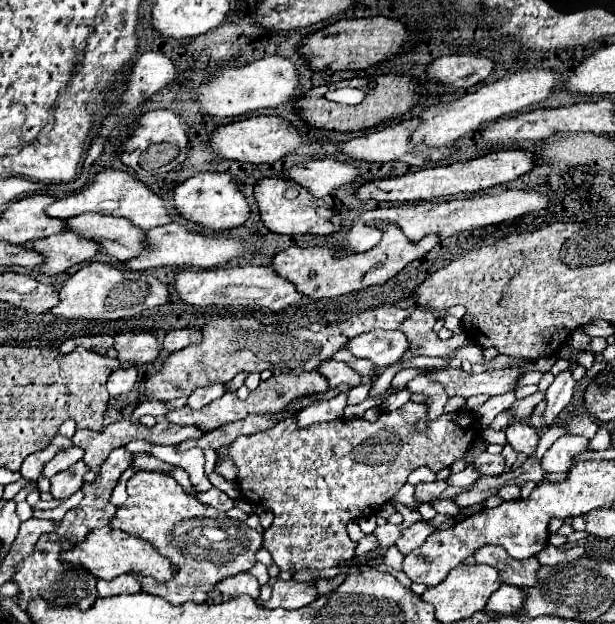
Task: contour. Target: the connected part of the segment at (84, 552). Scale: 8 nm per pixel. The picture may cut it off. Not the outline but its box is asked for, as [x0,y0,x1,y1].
[64,527,176,581]

